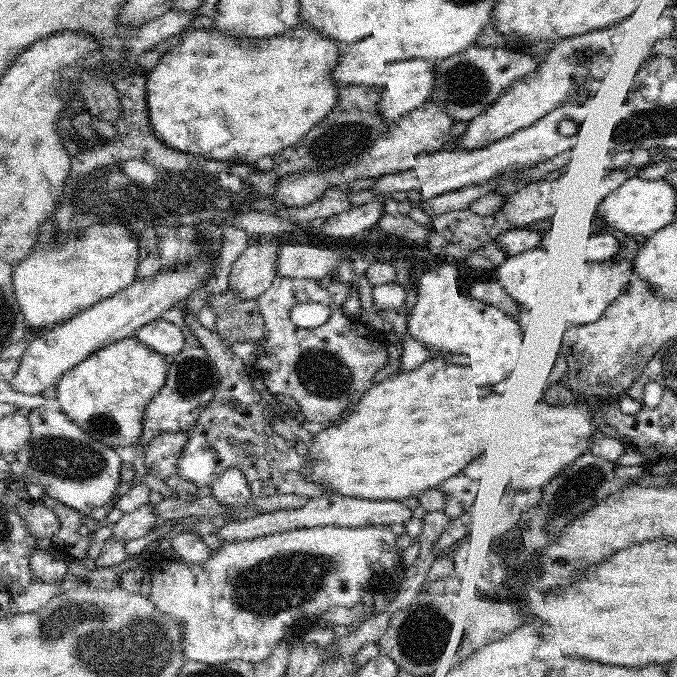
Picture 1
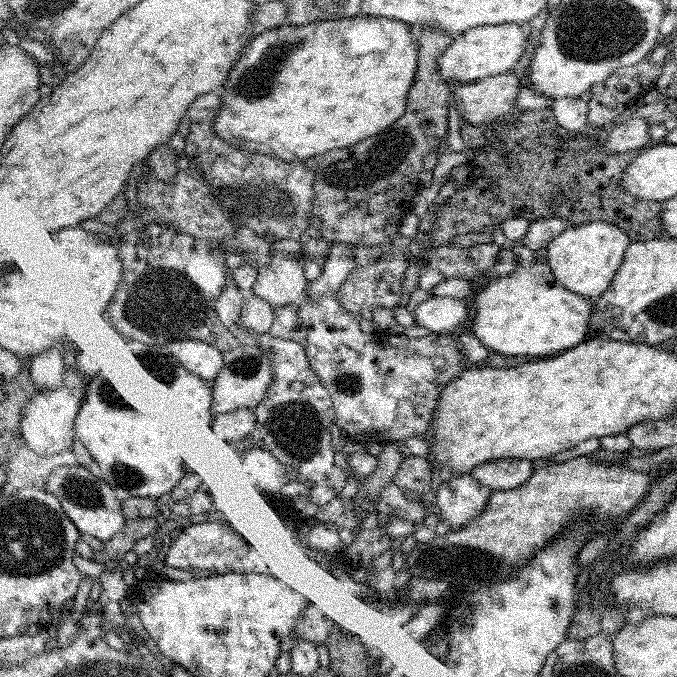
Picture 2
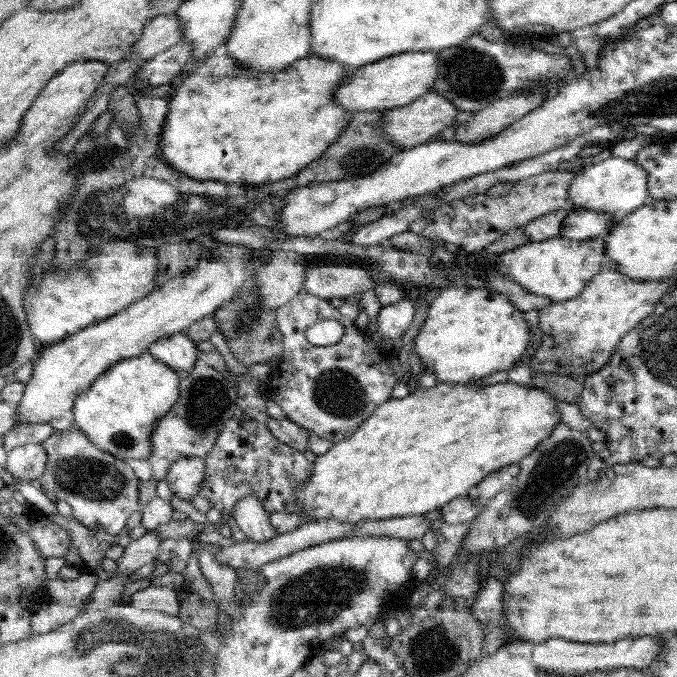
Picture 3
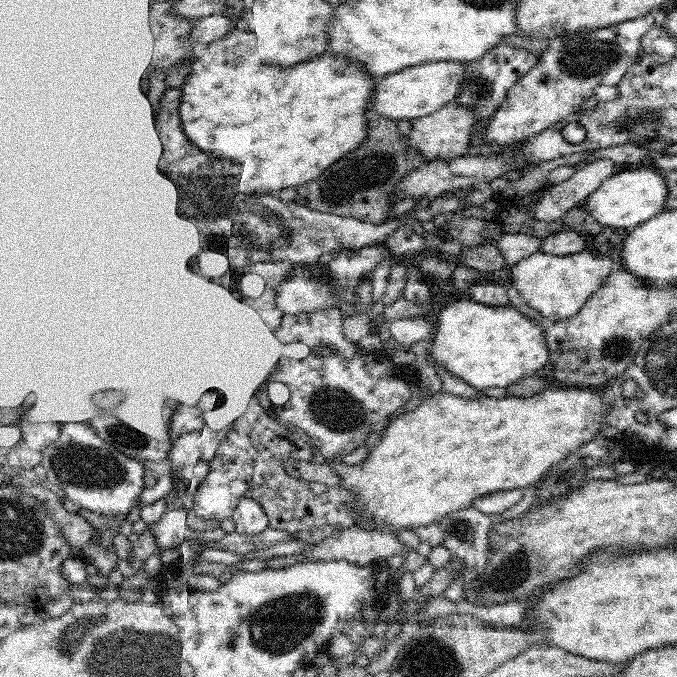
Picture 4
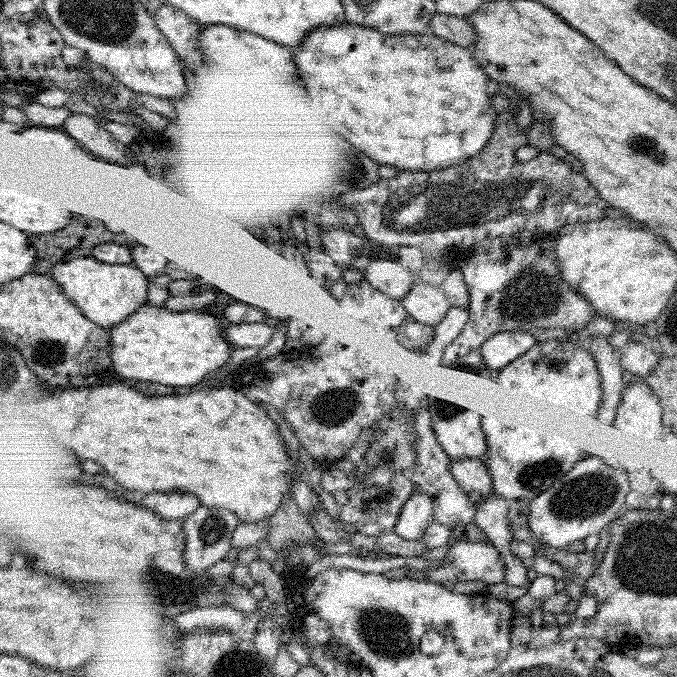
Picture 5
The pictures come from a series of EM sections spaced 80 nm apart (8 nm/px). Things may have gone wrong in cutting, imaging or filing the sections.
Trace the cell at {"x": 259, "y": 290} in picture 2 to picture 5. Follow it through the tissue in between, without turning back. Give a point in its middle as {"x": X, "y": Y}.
{"x": 392, "y": 279}

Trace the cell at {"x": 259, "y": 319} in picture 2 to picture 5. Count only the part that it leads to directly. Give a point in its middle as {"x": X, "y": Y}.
{"x": 426, "y": 303}

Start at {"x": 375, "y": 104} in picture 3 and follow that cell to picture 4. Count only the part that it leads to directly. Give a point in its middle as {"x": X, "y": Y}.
{"x": 416, "y": 91}

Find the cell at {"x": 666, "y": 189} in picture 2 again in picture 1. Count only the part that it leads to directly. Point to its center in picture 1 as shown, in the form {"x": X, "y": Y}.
{"x": 641, "y": 207}

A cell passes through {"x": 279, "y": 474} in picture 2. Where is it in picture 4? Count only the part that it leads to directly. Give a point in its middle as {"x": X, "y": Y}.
{"x": 248, "y": 517}

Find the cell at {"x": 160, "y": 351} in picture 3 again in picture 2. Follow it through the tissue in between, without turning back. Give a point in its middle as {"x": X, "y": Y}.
{"x": 199, "y": 358}

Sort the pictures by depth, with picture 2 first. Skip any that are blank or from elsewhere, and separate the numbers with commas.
2, 5, 4, 1, 3

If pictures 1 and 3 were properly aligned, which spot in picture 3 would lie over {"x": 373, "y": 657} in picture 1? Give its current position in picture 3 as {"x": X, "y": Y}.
{"x": 381, "y": 674}

